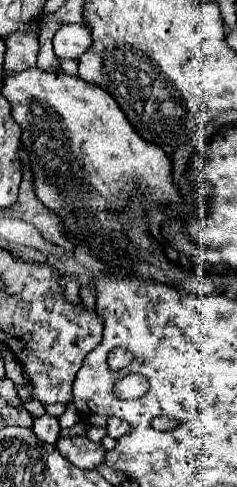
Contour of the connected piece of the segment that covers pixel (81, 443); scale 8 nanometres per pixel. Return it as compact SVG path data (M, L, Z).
M69 437L59 439L57 449L63 457L67 457L73 465L81 469L97 469L105 463L105 447L101 443L93 443L87 437Z

